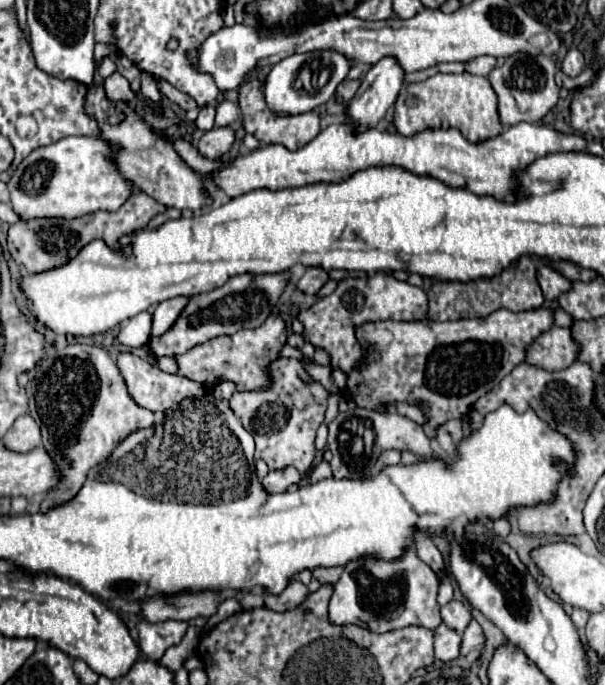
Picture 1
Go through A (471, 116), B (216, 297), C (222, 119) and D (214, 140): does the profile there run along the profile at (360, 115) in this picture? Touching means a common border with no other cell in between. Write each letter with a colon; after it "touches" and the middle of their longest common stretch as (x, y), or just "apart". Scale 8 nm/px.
A: touches (398, 95)
B: apart
C: apart
D: apart

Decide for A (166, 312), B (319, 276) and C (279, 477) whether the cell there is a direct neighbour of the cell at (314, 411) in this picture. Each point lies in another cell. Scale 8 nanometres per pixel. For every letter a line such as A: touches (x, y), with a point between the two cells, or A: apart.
A: apart
B: apart
C: touches (286, 467)

